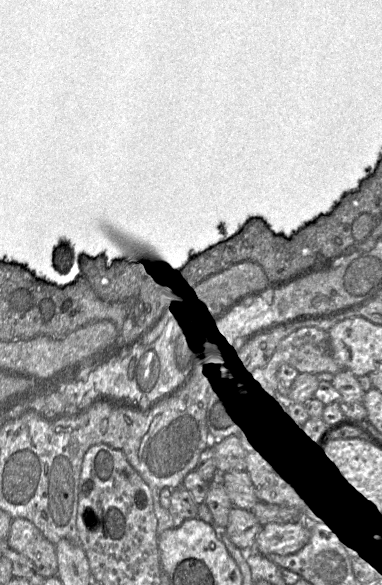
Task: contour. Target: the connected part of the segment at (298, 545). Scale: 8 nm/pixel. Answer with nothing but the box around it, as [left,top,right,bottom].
[255,522,311,556]

